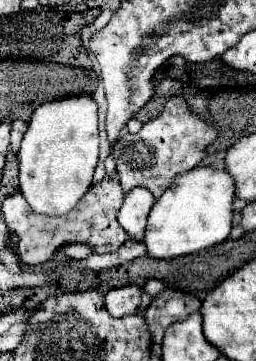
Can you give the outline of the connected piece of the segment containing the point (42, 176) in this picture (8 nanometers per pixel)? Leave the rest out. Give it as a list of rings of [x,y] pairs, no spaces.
[[[73,96],[41,104],[29,122],[19,148],[21,194],[43,216],[69,214],[91,188],[99,156],[97,104],[89,96]]]

